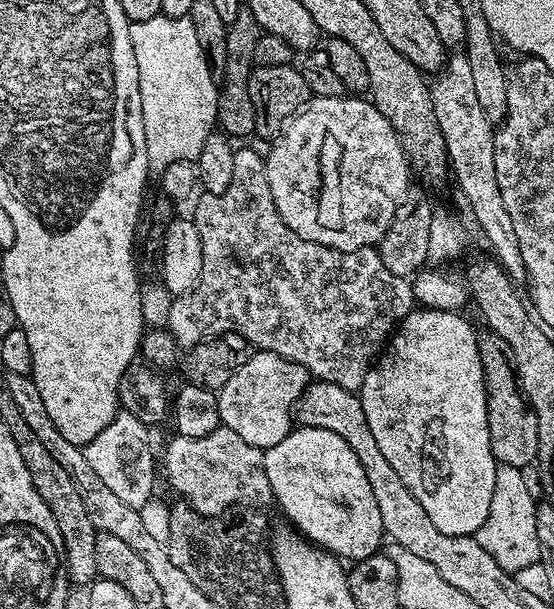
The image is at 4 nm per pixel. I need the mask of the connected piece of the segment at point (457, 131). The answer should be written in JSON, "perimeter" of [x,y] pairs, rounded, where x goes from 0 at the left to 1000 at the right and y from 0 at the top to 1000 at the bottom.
{"perimeter":[[[809,90],[783,131],[776,140],[782,181],[789,187],[789,204],[796,207],[796,220],[803,227],[807,266],[818,284],[818,296],[821,289],[830,319],[843,327],[874,391],[886,399],[884,412],[892,425],[899,427],[924,460],[942,461],[948,448],[940,411],[933,404],[933,381],[926,378],[926,358],[919,358],[919,345],[912,345],[904,310],[897,307],[897,273],[890,273],[890,199],[875,187],[875,181],[868,181],[868,166],[861,163],[861,148],[854,143],[854,115],[847,110],[841,90]]]}

